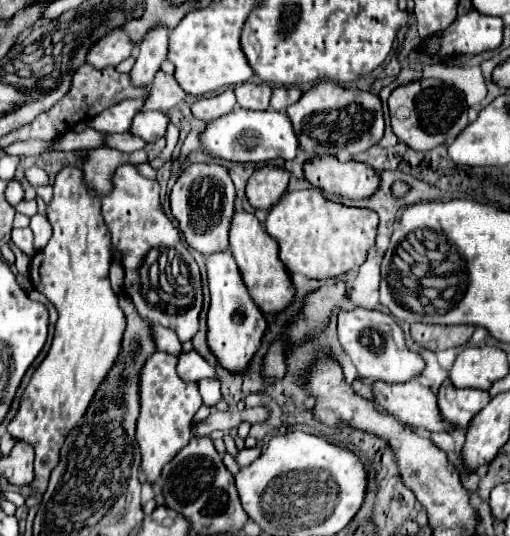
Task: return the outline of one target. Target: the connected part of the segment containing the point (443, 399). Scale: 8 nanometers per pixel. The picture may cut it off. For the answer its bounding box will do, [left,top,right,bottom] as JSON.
[438,379,490,429]

